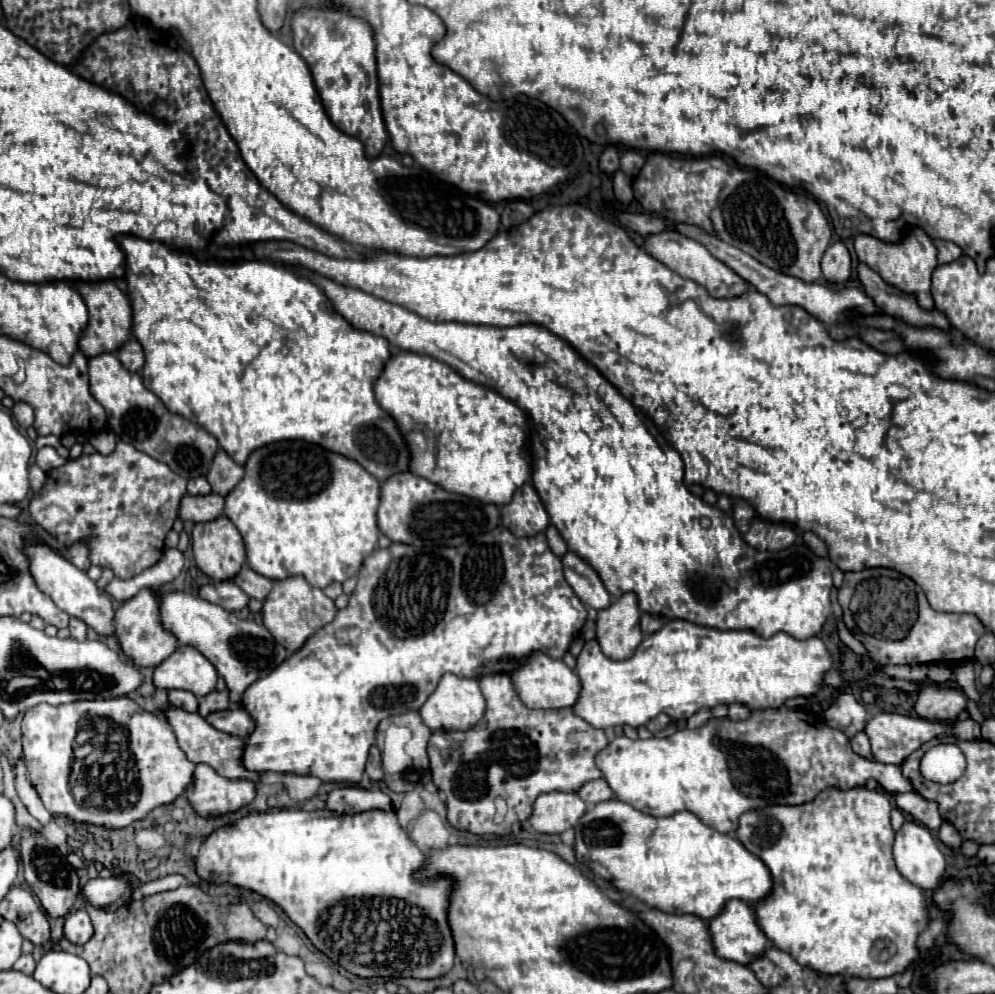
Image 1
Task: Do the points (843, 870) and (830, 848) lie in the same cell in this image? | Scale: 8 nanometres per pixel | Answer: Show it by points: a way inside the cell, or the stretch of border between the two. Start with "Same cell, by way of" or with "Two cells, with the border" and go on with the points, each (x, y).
Same cell, by way of (840, 859)

